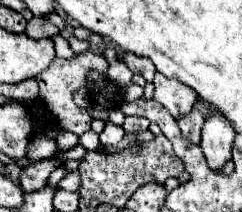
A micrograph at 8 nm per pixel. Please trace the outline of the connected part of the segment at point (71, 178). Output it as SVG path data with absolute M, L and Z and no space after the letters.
M68 173L60 183L60 189L70 189L70 191L78 191L80 189L80 175L78 173Z

